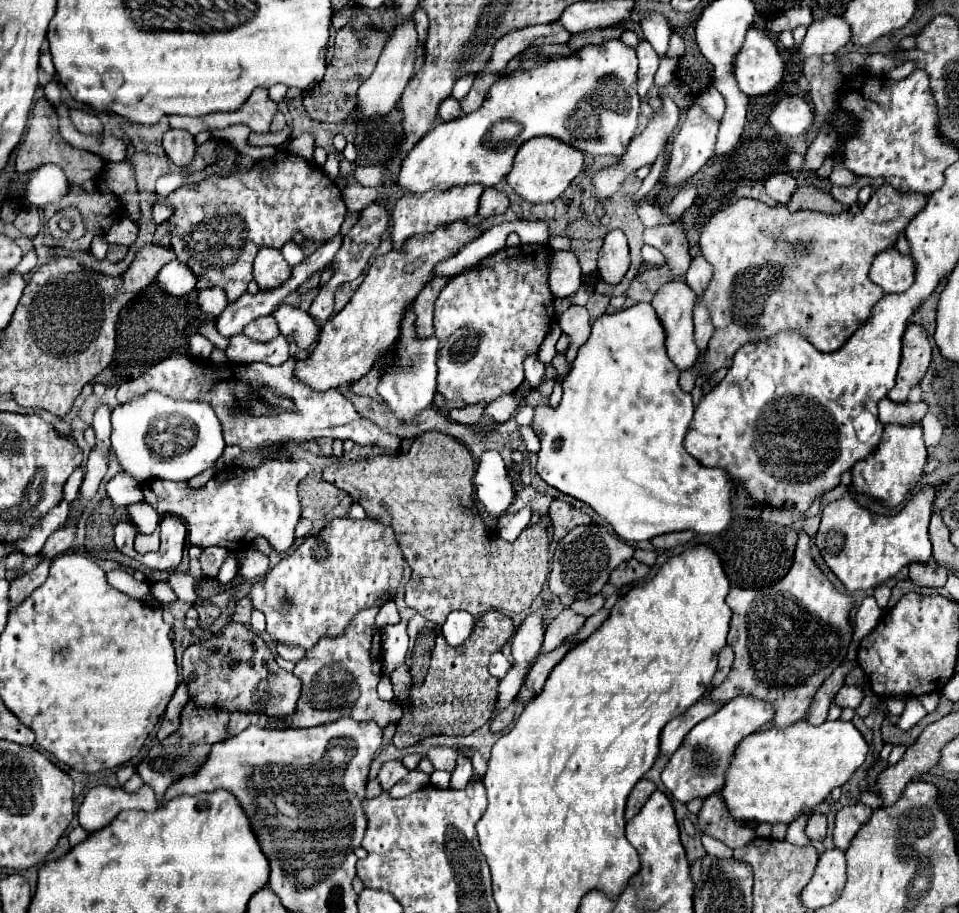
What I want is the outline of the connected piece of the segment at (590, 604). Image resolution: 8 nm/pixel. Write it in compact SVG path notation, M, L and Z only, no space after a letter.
M592 595L592 597L588 597L588 599L576 599L576 601L570 605L570 609L572 609L574 613L578 613L578 615L590 617L590 615L594 615L596 611L600 611L602 605L604 605L604 597L602 597L602 595Z

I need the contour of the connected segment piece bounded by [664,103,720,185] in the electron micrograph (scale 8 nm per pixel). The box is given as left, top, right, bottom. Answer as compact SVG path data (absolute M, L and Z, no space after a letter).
M692 103L686 111L686 119L680 127L680 131L674 135L674 143L672 143L672 155L670 155L670 163L664 175L666 185L680 185L684 183L690 175L694 175L710 157L714 157L716 153L716 133L718 133L720 121L716 121L714 117L710 117L708 113L704 113L704 109L698 103Z

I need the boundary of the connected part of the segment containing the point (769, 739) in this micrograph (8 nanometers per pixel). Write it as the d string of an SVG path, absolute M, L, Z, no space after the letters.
M842 719L838 721L824 721L822 725L814 727L806 721L792 723L784 729L766 729L756 731L742 739L742 743L732 753L730 765L724 773L724 787L718 795L724 799L728 813L736 821L766 821L766 823L792 823L798 815L812 809L814 805L822 803L834 787L840 787L850 779L850 775L864 763L868 753L868 743L860 735L860 731Z

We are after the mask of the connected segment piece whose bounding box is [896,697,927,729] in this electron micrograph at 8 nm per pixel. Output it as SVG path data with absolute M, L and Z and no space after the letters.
M916 697L907 698L906 709L900 715L900 719L898 719L896 725L900 729L910 729L910 727L914 727L926 714L927 712Z

